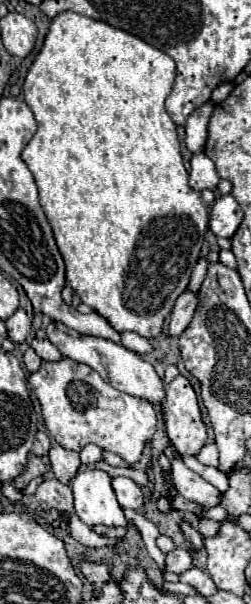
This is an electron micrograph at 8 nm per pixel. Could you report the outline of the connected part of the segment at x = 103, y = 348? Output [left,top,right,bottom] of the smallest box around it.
[47,321,165,403]

